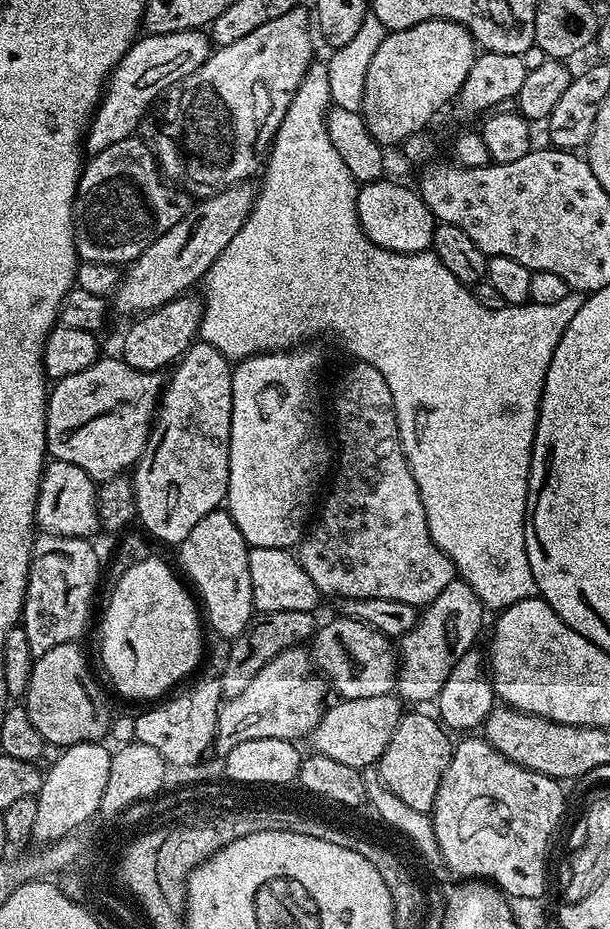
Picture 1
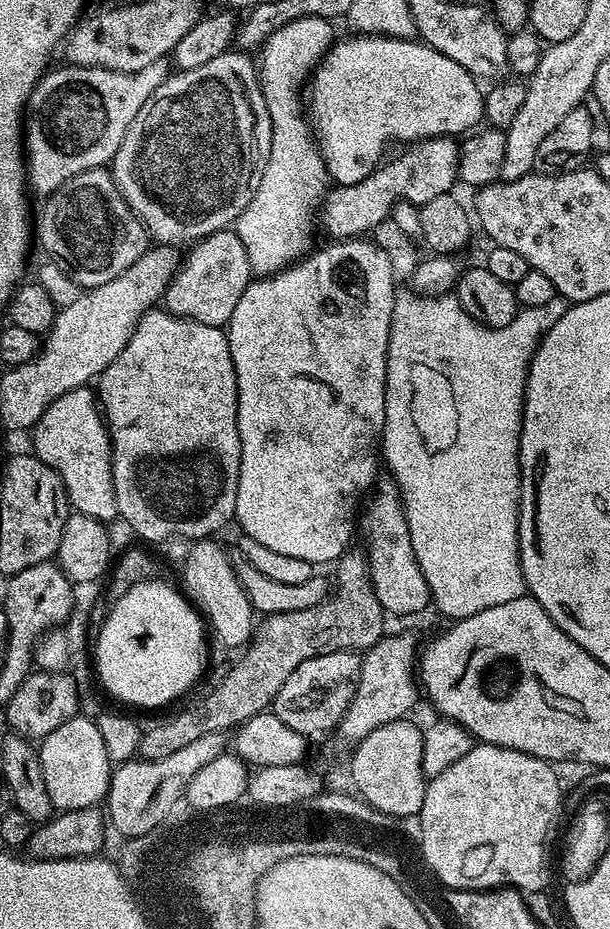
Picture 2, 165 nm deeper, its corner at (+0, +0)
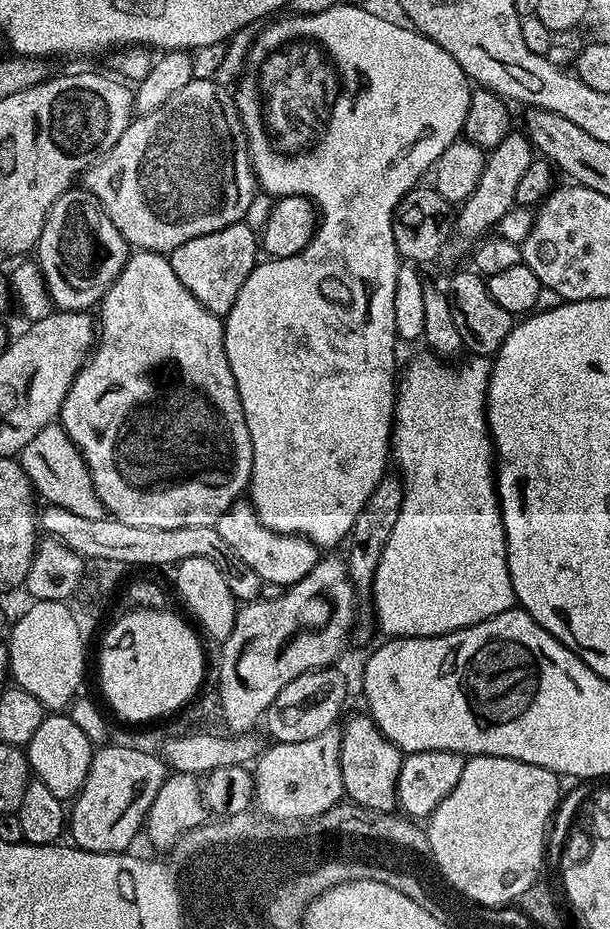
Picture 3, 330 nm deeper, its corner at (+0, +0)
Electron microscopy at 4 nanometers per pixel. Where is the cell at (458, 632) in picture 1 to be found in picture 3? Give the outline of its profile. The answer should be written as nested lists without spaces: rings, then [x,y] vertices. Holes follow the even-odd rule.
[[[335,727],[327,728],[318,738],[306,738],[306,742],[273,743],[272,748],[265,747],[254,764],[254,804],[265,812],[265,817],[271,821],[275,816],[305,816],[310,822],[316,816],[333,811],[341,803],[344,796],[344,783],[342,782],[342,766],[340,765],[340,732]]]

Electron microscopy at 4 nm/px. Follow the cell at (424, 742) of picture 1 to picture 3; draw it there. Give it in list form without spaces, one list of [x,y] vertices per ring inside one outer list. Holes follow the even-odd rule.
[[[361,714],[343,721],[344,728],[340,732],[340,765],[342,766],[342,782],[344,796],[352,804],[370,811],[395,813],[396,787],[400,773],[402,753],[378,730],[371,716]]]

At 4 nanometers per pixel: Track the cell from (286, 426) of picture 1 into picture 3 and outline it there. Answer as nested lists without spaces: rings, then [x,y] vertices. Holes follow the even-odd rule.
[[[338,2],[334,7],[327,8],[321,12],[284,15],[276,18],[281,18],[281,20],[273,19],[271,22],[268,22],[273,22],[273,24],[265,23],[263,25],[265,28],[257,36],[254,36],[254,39],[251,41],[250,48],[253,53],[255,51],[268,52],[268,57],[261,62],[260,72],[246,77],[241,82],[240,89],[235,89],[234,99],[236,101],[236,111],[240,114],[240,125],[244,128],[244,137],[248,143],[248,157],[252,163],[252,172],[256,176],[257,185],[272,198],[279,198],[281,196],[306,197],[307,200],[312,201],[316,206],[318,223],[312,240],[298,254],[294,254],[290,258],[282,258],[281,260],[268,258],[263,262],[257,263],[256,269],[250,274],[250,278],[246,278],[242,290],[238,290],[238,298],[234,302],[234,306],[229,310],[227,316],[223,317],[224,345],[226,346],[226,358],[230,362],[230,370],[234,374],[234,382],[238,386],[238,394],[242,398],[242,410],[246,414],[246,426],[250,430],[250,442],[252,443],[252,478],[250,481],[250,496],[252,492],[252,497],[250,497],[250,503],[252,509],[256,511],[258,518],[271,532],[281,532],[284,536],[307,536],[308,541],[315,544],[317,549],[332,550],[335,549],[332,548],[335,544],[340,544],[343,540],[345,543],[349,539],[358,514],[362,514],[362,506],[366,506],[366,498],[370,498],[370,494],[374,494],[374,486],[378,486],[378,482],[386,475],[387,468],[384,467],[390,464],[392,421],[394,419],[394,405],[398,388],[398,368],[396,372],[396,344],[398,345],[398,337],[396,335],[396,327],[394,326],[394,282],[402,263],[401,257],[396,251],[396,243],[394,242],[392,215],[395,214],[400,199],[410,189],[417,187],[423,181],[420,180],[423,176],[425,179],[426,173],[436,163],[436,159],[440,157],[442,150],[446,150],[446,146],[453,144],[463,133],[464,123],[466,122],[466,110],[470,106],[470,98],[472,97],[472,88],[470,87],[467,74],[462,70],[462,66],[458,66],[458,62],[454,62],[454,58],[450,58],[450,54],[446,54],[446,50],[442,50],[435,42],[429,40],[427,36],[420,35],[419,32],[405,26],[403,23],[401,23],[402,25],[395,24],[394,21],[388,20],[389,18],[374,15],[367,7],[359,8],[356,4]]]

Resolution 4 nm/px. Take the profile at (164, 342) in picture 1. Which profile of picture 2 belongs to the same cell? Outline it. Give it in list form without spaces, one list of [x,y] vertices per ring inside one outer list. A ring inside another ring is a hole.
[[[225,230],[195,241],[187,252],[164,292],[163,307],[185,320],[224,328],[234,314],[234,306],[238,306],[238,298],[242,298],[254,279],[246,246],[242,246],[242,238],[234,230]]]

